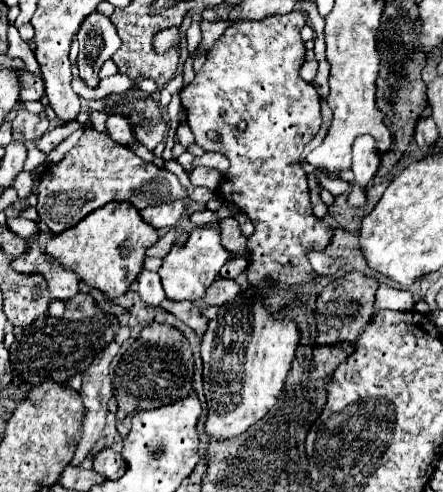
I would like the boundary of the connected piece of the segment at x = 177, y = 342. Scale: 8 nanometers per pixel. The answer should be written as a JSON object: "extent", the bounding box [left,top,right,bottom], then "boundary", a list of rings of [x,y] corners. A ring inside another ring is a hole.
{"extent":[113,322,195,436],"boundary":[[[153,322],[141,330],[137,340],[123,352],[113,378],[115,398],[117,398],[117,430],[121,436],[129,434],[131,428],[131,412],[161,408],[165,404],[173,404],[195,394],[193,388],[193,372],[195,360],[187,338],[181,330]]]}

